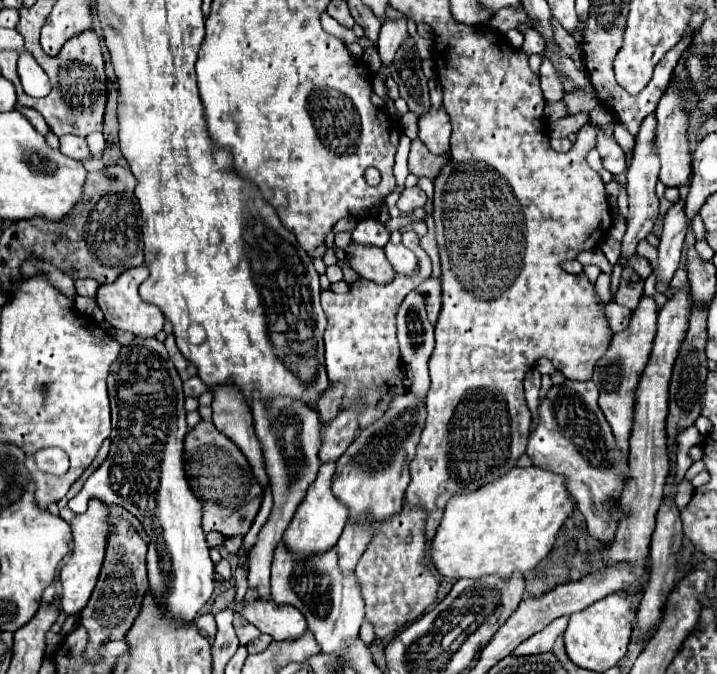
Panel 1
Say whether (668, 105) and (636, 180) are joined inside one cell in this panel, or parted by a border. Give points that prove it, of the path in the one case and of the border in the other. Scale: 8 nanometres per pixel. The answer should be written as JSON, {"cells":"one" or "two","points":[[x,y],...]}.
{"cells":"two","points":[[654,113],[656,118],[656,130],[655,141],[653,143],[656,159],[659,159],[660,162],[660,172],[658,175],[658,180]]}

